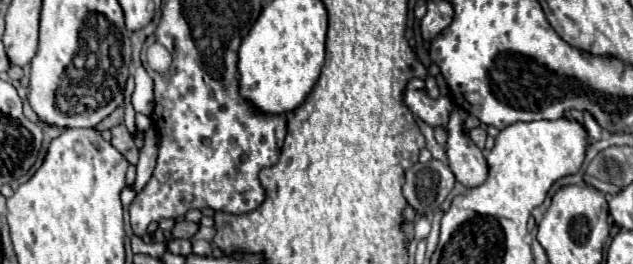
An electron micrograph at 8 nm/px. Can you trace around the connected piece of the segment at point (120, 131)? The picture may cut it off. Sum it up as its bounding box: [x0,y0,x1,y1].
[110,124,138,164]

